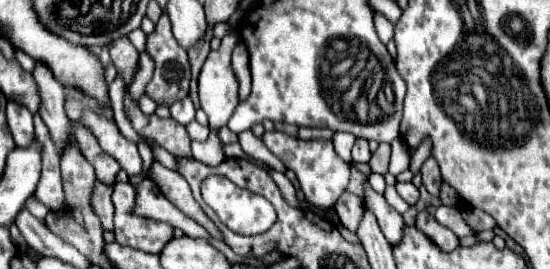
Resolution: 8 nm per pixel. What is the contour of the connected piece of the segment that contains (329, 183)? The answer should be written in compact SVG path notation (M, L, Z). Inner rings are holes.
M265 131L263 133L263 143L265 147L275 155L279 157L287 169L291 169L299 183L301 183L301 189L307 197L307 201L313 205L313 207L319 207L319 209L329 209L337 199L339 195L347 189L347 183L349 183L349 167L347 163L335 153L333 149L333 143L329 139L313 139L313 141L301 141L297 137L291 137L283 131Z

